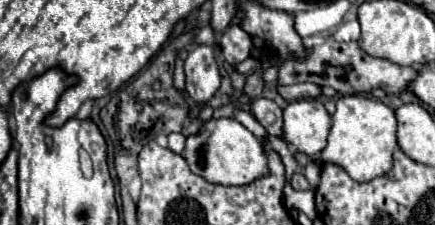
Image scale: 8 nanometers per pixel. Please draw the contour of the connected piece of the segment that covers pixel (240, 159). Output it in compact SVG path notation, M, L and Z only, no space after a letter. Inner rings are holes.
M235 117L211 119L203 125L203 129L197 135L187 137L185 161L193 173L215 185L241 187L251 185L253 181L269 175L267 151L263 143L249 129L245 129Z

